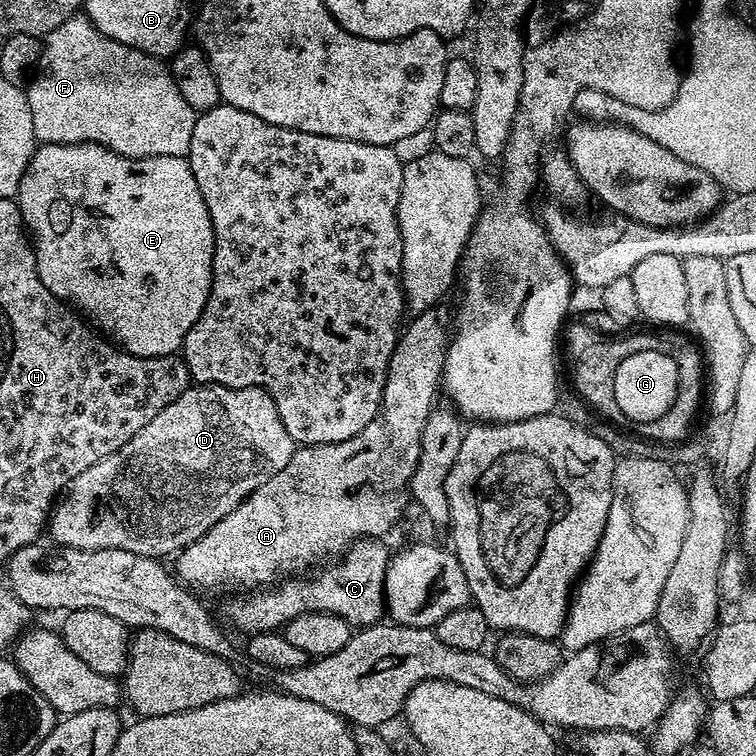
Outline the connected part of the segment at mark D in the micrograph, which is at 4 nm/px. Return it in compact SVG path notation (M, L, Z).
M217 384L189 386L178 398L174 398L174 402L170 402L170 406L166 406L166 410L162 410L153 420L146 422L146 426L142 426L142 430L138 430L138 434L134 434L134 438L130 438L126 446L102 458L102 462L94 462L90 470L82 470L82 474L78 474L78 478L72 480L52 509L50 532L52 528L52 536L60 543L61 549L110 550L113 548L114 550L130 550L130 554L172 558L183 548L190 546L198 538L202 538L202 534L206 534L214 526L214 522L222 522L222 518L226 518L226 514L230 514L230 510L240 505L254 490L258 490L258 486L270 482L270 478L274 478L274 474L278 474L278 470L282 470L282 466L290 462L293 451L294 445L290 434L286 434L286 426L282 426L282 418L278 418L278 406L274 406L274 398L270 398L266 390L227 388Z

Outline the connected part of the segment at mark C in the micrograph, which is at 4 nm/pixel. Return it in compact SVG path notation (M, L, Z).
M380 538L358 540L335 562L312 574L317 576L285 578L267 590L237 595L237 600L232 604L232 620L236 623L237 630L244 632L243 634L274 632L298 618L298 614L307 612L325 612L340 616L353 626L381 623L386 616L384 579L390 559L390 551L388 552L384 543Z

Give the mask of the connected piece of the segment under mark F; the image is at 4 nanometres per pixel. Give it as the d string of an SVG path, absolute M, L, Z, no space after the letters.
M77 14L62 22L42 40L42 63L35 73L34 79L27 85L28 105L34 122L34 134L40 144L101 144L109 148L111 152L122 154L126 158L154 158L155 156L182 156L187 157L190 150L190 134L194 134L194 122L197 113L190 106L186 106L186 98L178 90L178 86L172 77L171 67L163 59L146 54L142 50L134 50L122 42L114 42L106 38L97 30L87 15Z

